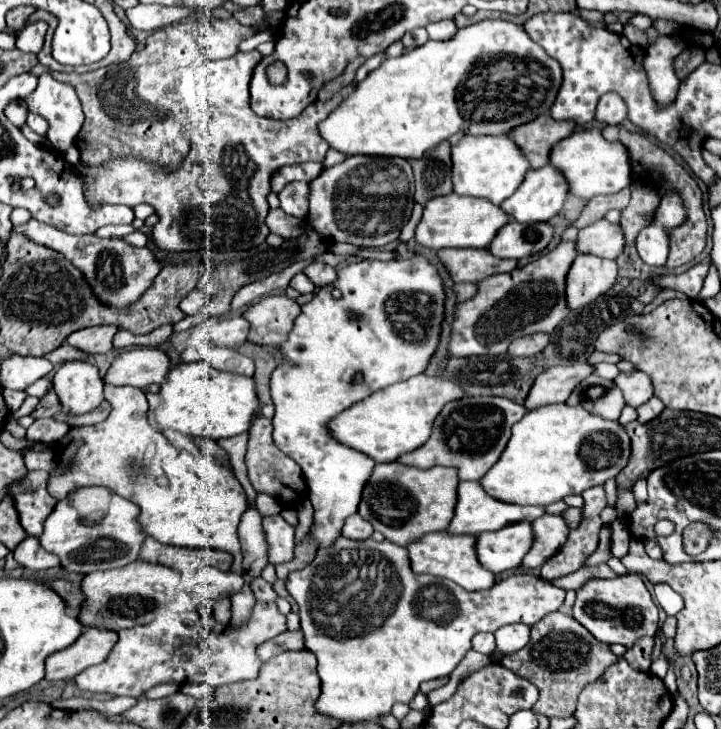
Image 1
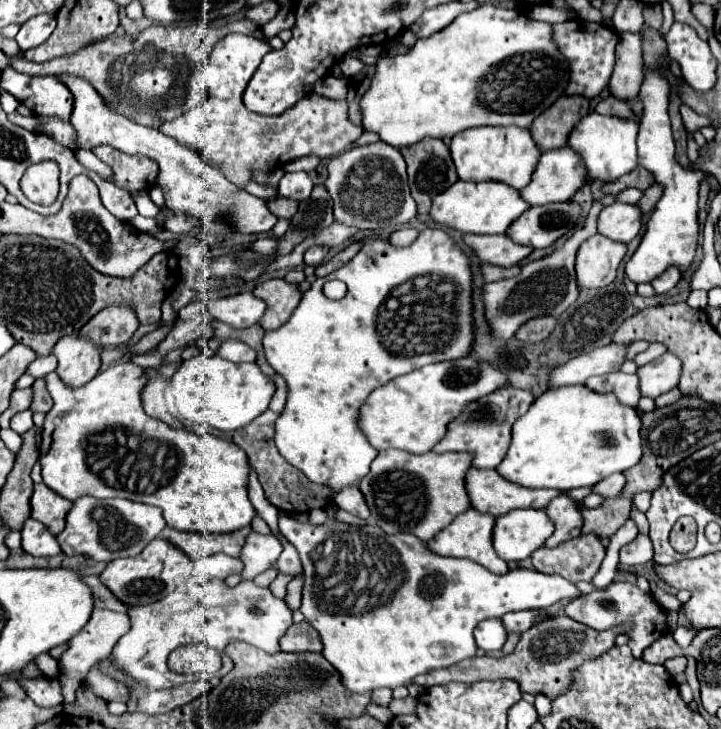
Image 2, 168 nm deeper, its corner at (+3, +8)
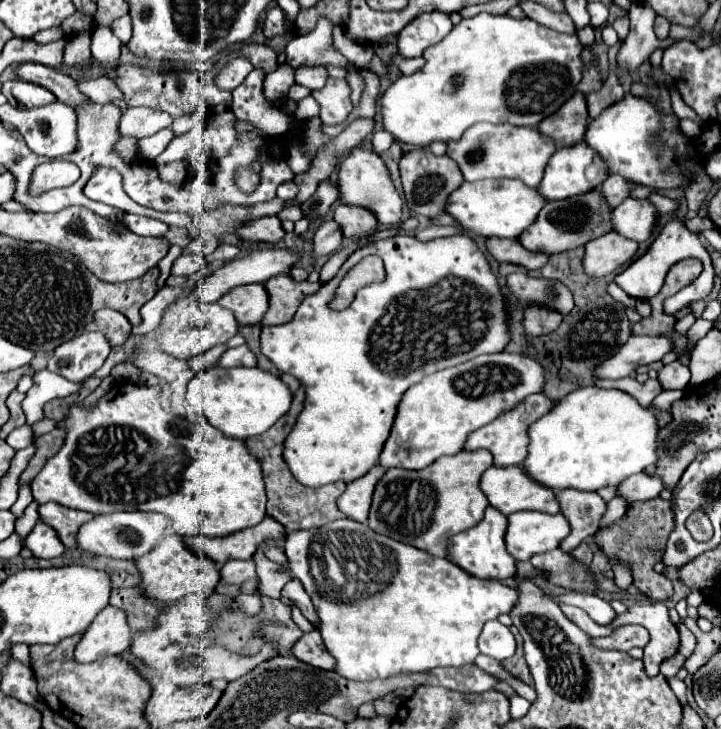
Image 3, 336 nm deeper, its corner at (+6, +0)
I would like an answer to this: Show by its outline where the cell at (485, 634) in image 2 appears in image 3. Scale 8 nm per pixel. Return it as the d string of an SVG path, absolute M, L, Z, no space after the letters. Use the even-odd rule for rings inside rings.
M488 621L480 633L478 649L482 655L494 657L498 661L508 659L514 655L516 641L508 627L504 627L500 621Z

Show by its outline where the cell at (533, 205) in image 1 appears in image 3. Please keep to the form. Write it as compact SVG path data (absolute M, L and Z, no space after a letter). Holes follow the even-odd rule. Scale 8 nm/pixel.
M576 143L572 147L560 147L548 161L544 177L538 185L538 193L546 201L558 201L564 197L576 197L576 193L586 193L588 189L596 189L608 177L608 169L600 157L584 143Z

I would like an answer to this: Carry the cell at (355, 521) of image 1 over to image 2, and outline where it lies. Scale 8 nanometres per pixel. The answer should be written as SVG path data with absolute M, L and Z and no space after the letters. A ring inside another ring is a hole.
M349 485L349 487L343 487L341 491L335 493L333 497L333 503L339 507L339 509L345 509L361 519L369 519L369 509L367 509L367 503L363 499L363 493L359 491L357 485Z

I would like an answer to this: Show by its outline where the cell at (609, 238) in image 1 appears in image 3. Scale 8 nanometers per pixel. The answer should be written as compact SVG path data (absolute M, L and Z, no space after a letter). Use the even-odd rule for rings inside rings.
M626 199L612 211L612 231L632 241L646 241L652 235L656 209L646 199Z

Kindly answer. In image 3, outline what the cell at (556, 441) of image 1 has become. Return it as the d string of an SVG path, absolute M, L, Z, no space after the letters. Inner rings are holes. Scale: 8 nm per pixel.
M580 387L560 401L554 403L550 413L540 421L534 421L528 427L528 457L522 467L530 479L548 487L548 489L580 489L580 491L598 491L600 487L618 485L624 477L644 471L656 461L656 417L652 409L644 409L618 389L598 389L598 387Z

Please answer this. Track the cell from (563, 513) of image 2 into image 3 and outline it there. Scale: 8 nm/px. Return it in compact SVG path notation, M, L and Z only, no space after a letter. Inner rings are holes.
M556 491L560 513L570 521L570 535L560 543L562 551L572 551L582 539L598 531L598 521L606 511L606 501L594 491Z

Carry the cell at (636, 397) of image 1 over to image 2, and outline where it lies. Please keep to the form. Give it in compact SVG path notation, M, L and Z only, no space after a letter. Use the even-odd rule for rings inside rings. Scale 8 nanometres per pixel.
M667 351L663 357L639 367L637 377L641 381L643 395L657 399L677 387L681 377L681 359Z

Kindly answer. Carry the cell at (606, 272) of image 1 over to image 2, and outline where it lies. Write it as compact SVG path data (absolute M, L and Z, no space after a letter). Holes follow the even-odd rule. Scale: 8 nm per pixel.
M601 233L591 235L577 251L577 281L581 287L607 287L627 253L627 245Z

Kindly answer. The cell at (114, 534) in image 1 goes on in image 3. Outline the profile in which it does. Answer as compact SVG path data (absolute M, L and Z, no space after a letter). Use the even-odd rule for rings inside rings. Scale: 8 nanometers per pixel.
M116 511L116 513L100 513L94 515L94 521L88 521L80 527L76 535L78 549L92 553L92 555L104 555L110 559L130 559L136 561L150 549L154 549L168 525L168 517L162 513L144 513L144 511Z

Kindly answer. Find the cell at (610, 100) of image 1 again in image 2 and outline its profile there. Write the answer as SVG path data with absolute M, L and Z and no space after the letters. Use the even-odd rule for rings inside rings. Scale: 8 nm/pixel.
M641 31L619 33L615 57L617 57L617 63L609 81L609 91L625 99L639 95L639 87L645 79Z

